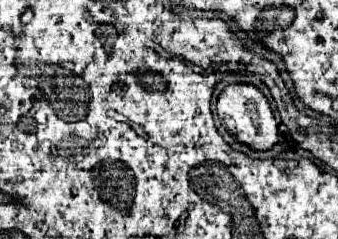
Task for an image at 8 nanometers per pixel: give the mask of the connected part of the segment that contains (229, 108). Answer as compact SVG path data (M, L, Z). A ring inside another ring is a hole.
M229 84L229 86L225 86L217 98L217 114L221 118L221 124L227 128L227 132L235 140L251 146L253 150L269 150L277 142L277 122L275 122L275 116L271 112L269 100L253 84Z

